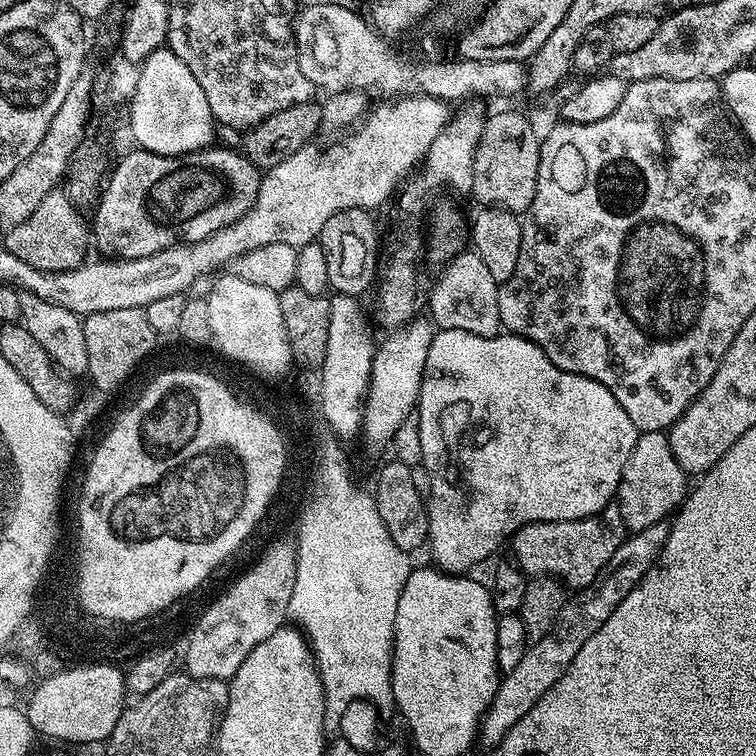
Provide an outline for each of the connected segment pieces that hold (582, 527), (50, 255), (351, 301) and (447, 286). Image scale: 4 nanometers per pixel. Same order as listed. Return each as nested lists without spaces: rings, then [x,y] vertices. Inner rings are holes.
[[[613,502],[598,514],[581,520],[534,522],[522,526],[512,533],[510,545],[512,544],[512,552],[516,555],[515,563],[525,576],[554,576],[569,589],[579,590],[597,580],[600,573],[608,567],[610,558],[614,558],[614,550],[622,546],[625,538],[626,529],[620,505]]]
[[[57,190],[46,194],[46,198],[42,198],[42,203],[38,205],[38,210],[34,210],[26,222],[3,233],[3,247],[14,254],[14,258],[22,258],[22,262],[38,270],[65,272],[78,268],[85,263],[87,256],[84,255],[88,248],[90,252],[90,228],[86,220],[84,224],[80,212],[81,209],[72,203],[67,191]]]
[[[333,293],[329,297],[329,337],[326,340],[326,357],[320,369],[322,374],[322,414],[334,435],[347,442],[359,435],[363,423],[364,403],[371,378],[371,366],[376,349],[374,329],[355,296]]]
[[[462,250],[439,269],[440,277],[432,288],[432,297],[427,297],[426,308],[432,311],[430,320],[437,329],[469,331],[482,338],[501,335],[502,325],[498,314],[499,287],[482,263],[482,258],[471,250]]]

